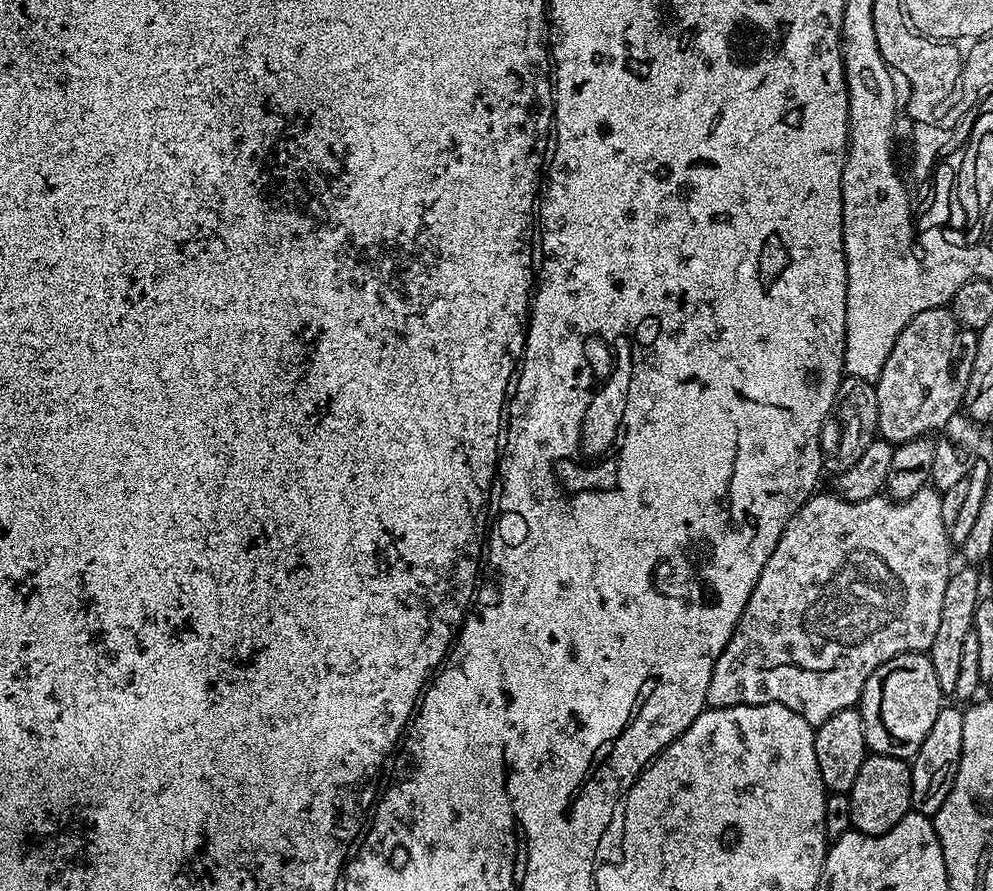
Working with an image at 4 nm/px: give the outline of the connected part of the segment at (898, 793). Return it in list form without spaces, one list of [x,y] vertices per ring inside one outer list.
[[[865,755],[848,801],[855,831],[865,832],[868,836],[889,832],[912,807],[912,769],[909,761],[893,756]]]

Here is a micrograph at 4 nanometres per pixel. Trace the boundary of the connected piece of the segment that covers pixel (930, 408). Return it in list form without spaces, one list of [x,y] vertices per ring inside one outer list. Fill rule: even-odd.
[[[947,307],[922,310],[922,314],[915,316],[898,334],[898,342],[894,342],[894,350],[890,350],[890,358],[886,358],[886,366],[882,366],[882,374],[875,381],[879,435],[895,446],[944,428],[946,422],[961,411],[975,353],[976,332],[962,327],[951,310]]]

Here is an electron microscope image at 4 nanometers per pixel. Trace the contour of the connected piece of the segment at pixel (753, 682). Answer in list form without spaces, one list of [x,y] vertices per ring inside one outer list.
[[[929,486],[918,490],[914,498],[905,500],[893,500],[884,494],[877,494],[865,500],[843,500],[838,494],[831,495],[813,494],[789,515],[786,530],[782,538],[778,538],[778,546],[774,546],[774,554],[770,554],[766,566],[762,566],[762,574],[746,602],[742,618],[737,622],[726,650],[722,650],[714,666],[714,674],[710,678],[708,687],[707,707],[729,708],[739,704],[781,704],[794,710],[794,714],[802,714],[802,718],[806,718],[808,724],[818,726],[826,722],[826,718],[842,710],[856,708],[859,705],[862,690],[866,686],[866,678],[870,678],[870,674],[874,674],[874,670],[882,666],[882,662],[890,662],[890,658],[903,652],[927,653],[934,642],[934,634],[938,630],[938,621],[942,614],[942,598],[946,591],[946,582],[954,571],[952,564],[954,545],[950,539],[950,525],[942,522],[940,493]]]

